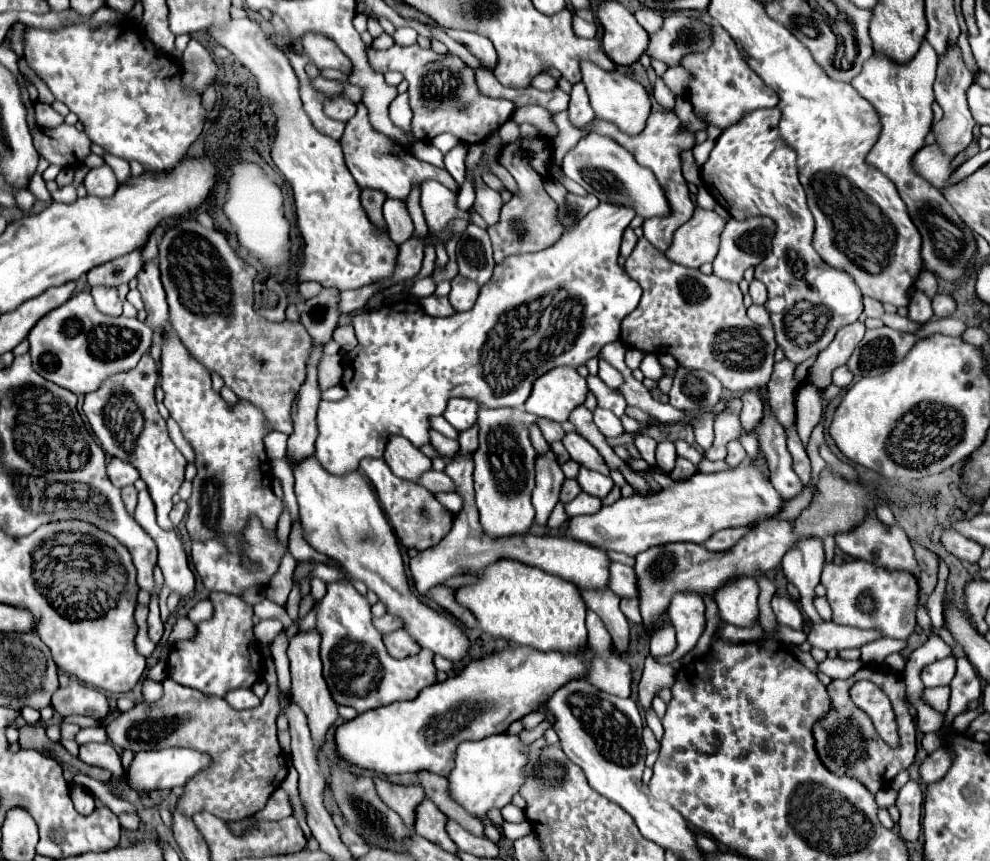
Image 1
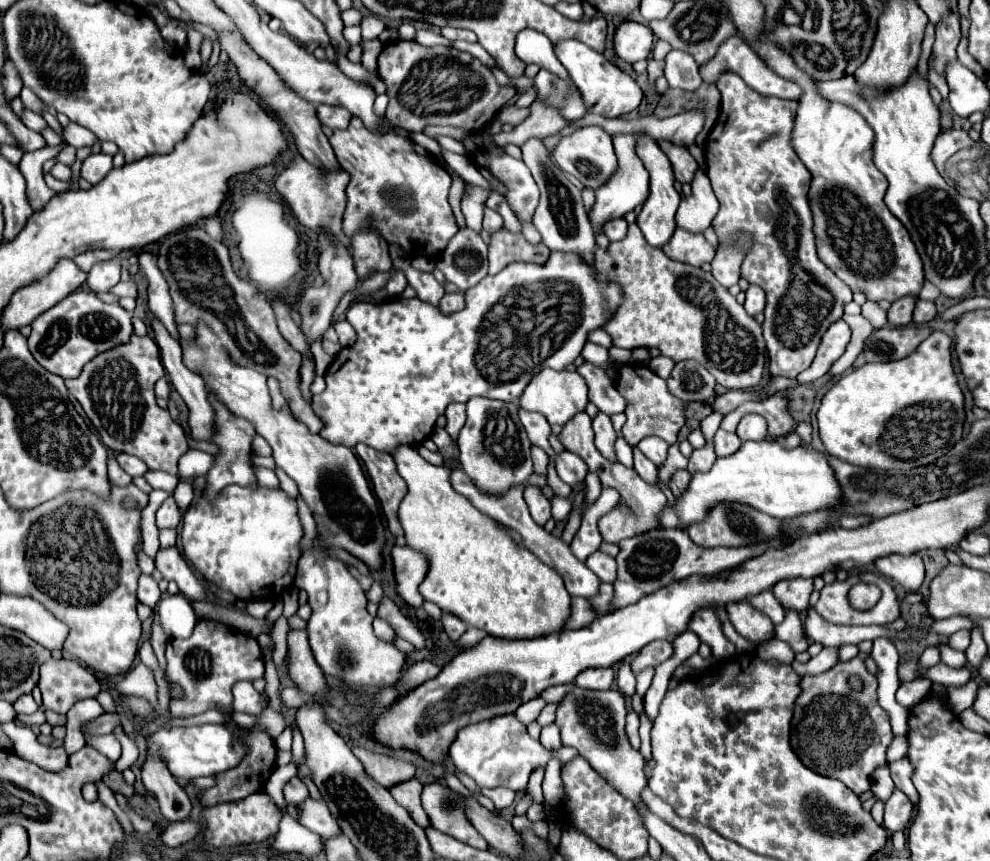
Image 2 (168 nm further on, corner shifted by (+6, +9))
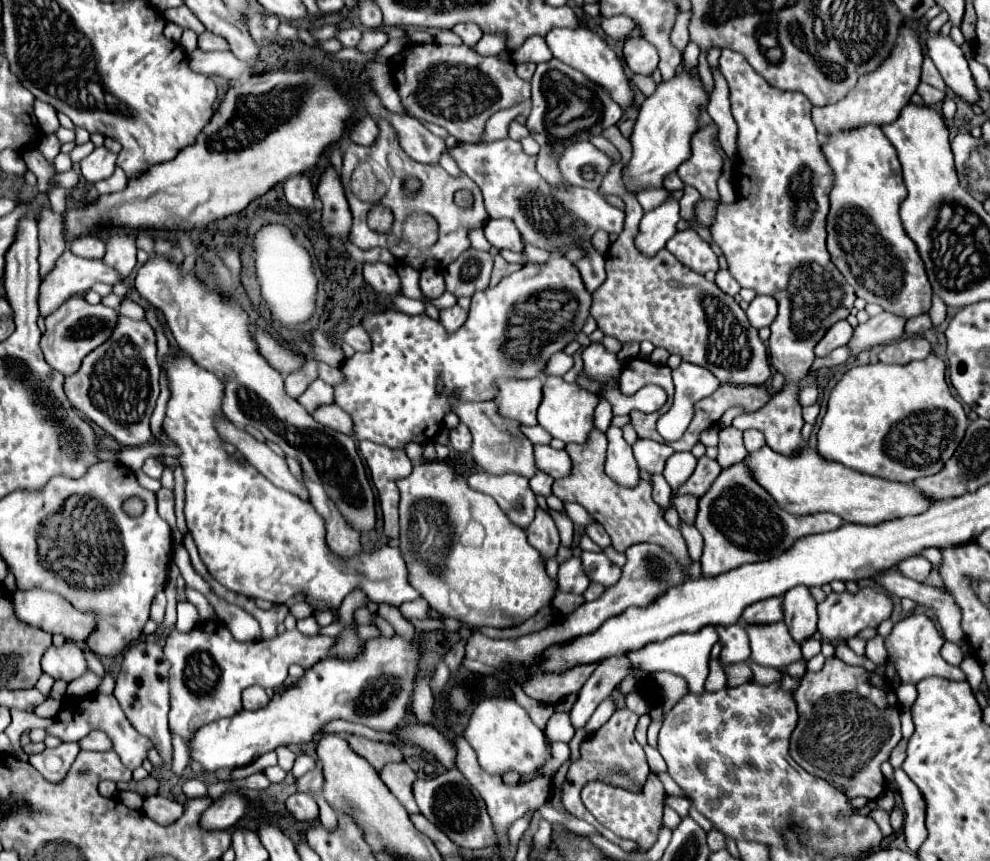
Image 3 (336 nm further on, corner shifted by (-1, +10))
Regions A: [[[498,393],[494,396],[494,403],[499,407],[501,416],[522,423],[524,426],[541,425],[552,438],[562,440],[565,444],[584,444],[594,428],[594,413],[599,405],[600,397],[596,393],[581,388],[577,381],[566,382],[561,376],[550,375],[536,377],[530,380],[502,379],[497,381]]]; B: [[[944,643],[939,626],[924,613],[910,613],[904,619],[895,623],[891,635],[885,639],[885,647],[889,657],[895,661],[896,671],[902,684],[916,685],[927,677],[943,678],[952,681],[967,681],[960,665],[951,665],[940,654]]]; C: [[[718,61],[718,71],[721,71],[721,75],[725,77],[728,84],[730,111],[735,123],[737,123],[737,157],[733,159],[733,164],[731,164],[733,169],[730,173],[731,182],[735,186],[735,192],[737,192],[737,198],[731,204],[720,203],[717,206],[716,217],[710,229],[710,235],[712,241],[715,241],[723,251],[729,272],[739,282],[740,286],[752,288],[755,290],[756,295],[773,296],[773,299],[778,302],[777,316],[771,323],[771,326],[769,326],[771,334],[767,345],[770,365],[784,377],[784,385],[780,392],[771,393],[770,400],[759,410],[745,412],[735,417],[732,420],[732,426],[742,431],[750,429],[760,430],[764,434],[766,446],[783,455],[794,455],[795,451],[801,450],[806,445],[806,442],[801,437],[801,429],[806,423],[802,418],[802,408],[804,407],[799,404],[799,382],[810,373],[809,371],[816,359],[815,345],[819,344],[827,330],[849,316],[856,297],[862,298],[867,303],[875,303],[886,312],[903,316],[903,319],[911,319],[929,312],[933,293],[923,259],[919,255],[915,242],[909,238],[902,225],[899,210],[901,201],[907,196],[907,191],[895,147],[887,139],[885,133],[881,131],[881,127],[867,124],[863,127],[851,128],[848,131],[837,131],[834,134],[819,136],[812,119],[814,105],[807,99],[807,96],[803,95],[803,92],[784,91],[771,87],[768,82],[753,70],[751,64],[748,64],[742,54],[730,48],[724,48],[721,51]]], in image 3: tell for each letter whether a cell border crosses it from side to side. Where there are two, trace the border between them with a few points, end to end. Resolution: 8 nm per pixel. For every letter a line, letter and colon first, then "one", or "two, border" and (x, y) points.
A: two, border (544, 377), (541, 398), (535, 417), (539, 424)
B: one
C: two, border (820, 136), (819, 149), (833, 174), (825, 216), (825, 247), (830, 261), (856, 296)

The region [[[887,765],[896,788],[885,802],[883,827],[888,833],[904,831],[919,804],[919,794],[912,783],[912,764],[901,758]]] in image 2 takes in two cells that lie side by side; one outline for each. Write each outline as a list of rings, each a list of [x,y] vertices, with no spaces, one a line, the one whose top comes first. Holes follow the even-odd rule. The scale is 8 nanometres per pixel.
[[[901,758],[887,765],[891,779],[894,781],[894,785],[896,785],[895,789],[904,793],[908,797],[909,802],[916,808],[919,804],[919,794],[912,783],[912,764],[909,764],[907,758]]]
[[[895,789],[885,802],[883,827],[887,829],[888,833],[904,831],[910,819],[914,816],[914,809],[915,807],[909,802],[908,797]]]

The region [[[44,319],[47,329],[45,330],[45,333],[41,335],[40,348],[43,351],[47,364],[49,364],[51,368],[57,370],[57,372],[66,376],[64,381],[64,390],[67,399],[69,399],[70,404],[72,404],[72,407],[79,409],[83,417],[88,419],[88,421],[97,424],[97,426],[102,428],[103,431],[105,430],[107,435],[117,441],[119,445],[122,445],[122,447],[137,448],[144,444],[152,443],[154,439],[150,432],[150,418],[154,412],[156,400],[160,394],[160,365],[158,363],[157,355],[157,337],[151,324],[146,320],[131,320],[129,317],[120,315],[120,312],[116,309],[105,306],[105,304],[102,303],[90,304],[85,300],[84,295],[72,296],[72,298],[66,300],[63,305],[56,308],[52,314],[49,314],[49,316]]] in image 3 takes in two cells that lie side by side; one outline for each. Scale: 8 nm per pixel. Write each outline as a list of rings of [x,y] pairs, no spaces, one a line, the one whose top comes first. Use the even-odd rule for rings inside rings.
[[[84,295],[72,296],[63,305],[56,308],[52,314],[44,318],[47,329],[41,335],[40,348],[47,364],[66,377],[78,372],[84,358],[109,340],[119,318],[120,312],[112,307],[102,303],[90,304],[85,300]]]
[[[120,315],[115,331],[109,340],[95,348],[84,358],[78,372],[65,378],[64,390],[72,407],[79,409],[83,417],[105,430],[107,435],[127,448],[137,448],[154,441],[150,432],[150,418],[160,394],[160,365],[157,355],[155,330],[146,320],[131,320]]]

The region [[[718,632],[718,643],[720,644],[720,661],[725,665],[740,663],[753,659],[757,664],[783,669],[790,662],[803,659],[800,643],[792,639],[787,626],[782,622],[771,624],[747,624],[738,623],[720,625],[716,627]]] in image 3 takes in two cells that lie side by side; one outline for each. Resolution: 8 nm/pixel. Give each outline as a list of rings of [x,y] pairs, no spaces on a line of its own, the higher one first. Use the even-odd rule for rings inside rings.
[[[782,621],[743,625],[749,637],[750,659],[757,664],[780,670],[790,662],[803,659],[800,643],[792,639],[791,633]]]
[[[742,622],[716,627],[720,644],[720,661],[725,665],[748,661],[751,657],[749,637]]]

